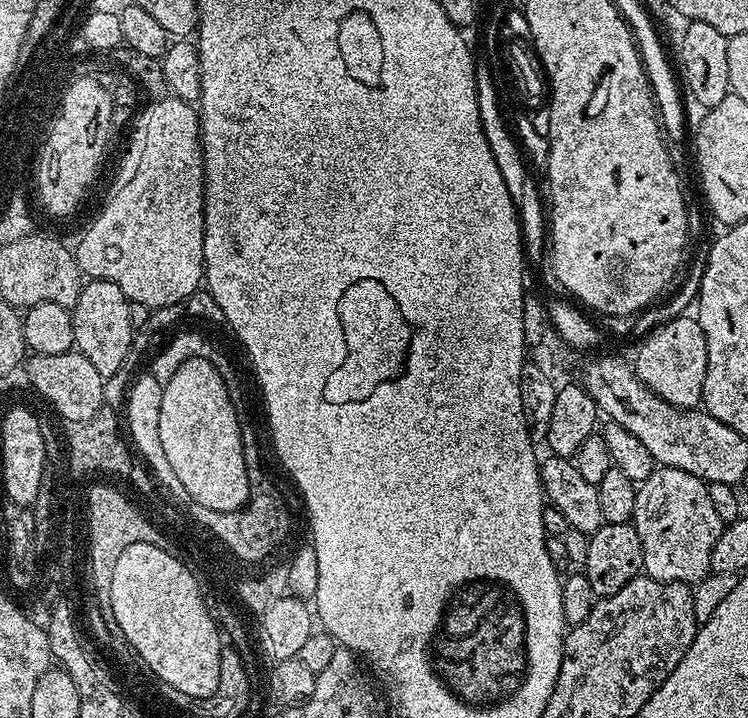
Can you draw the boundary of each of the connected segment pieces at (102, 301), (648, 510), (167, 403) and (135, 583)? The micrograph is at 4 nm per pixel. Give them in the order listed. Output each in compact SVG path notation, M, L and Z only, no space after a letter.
M89 279L78 294L78 302L72 309L74 348L81 352L102 377L119 377L126 365L126 354L132 345L134 329L130 322L130 300L114 282Z
M657 467L637 487L630 522L638 530L638 538L642 538L647 576L689 586L697 585L712 572L710 554L714 554L714 542L718 542L726 527L714 510L714 502L710 502L707 483L684 470L665 467Z
M190 358L178 366L174 378L164 384L162 408L159 415L158 433L162 442L162 454L178 474L180 485L206 510L238 512L248 502L250 481L248 470L250 461L244 457L244 436L240 433L240 420L236 417L236 408L232 405L232 396L228 393L225 373L220 372L209 360Z
M146 542L126 546L115 563L110 601L122 634L162 683L169 683L176 690L195 696L197 700L212 696L214 690L218 690L218 662L222 647L220 628L207 610L194 574L183 560Z

